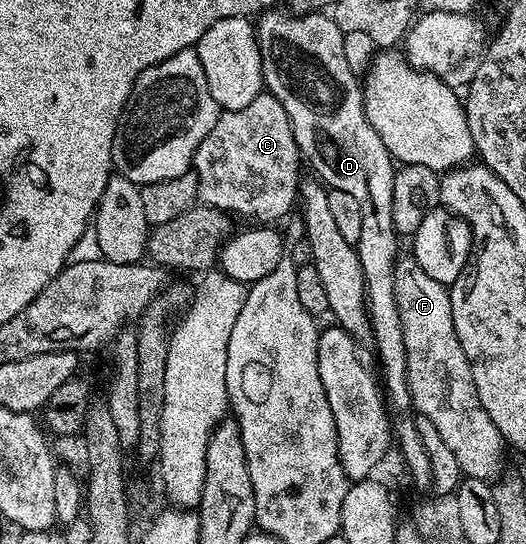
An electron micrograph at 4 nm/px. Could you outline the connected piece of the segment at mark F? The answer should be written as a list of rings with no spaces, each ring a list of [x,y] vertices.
[[[406,255],[394,267],[394,287],[396,303],[400,311],[400,323],[404,331],[404,351],[408,361],[408,391],[412,395],[414,409],[421,416],[432,419],[436,431],[444,439],[444,444],[456,455],[456,463],[460,463],[463,475],[472,479],[490,483],[502,474],[502,449],[504,442],[496,423],[484,411],[480,399],[476,395],[476,379],[472,379],[472,367],[468,363],[468,355],[464,355],[464,347],[460,347],[460,339],[452,323],[452,303],[450,290],[445,285],[436,283],[432,275],[424,272],[424,267],[414,261],[413,256]]]

